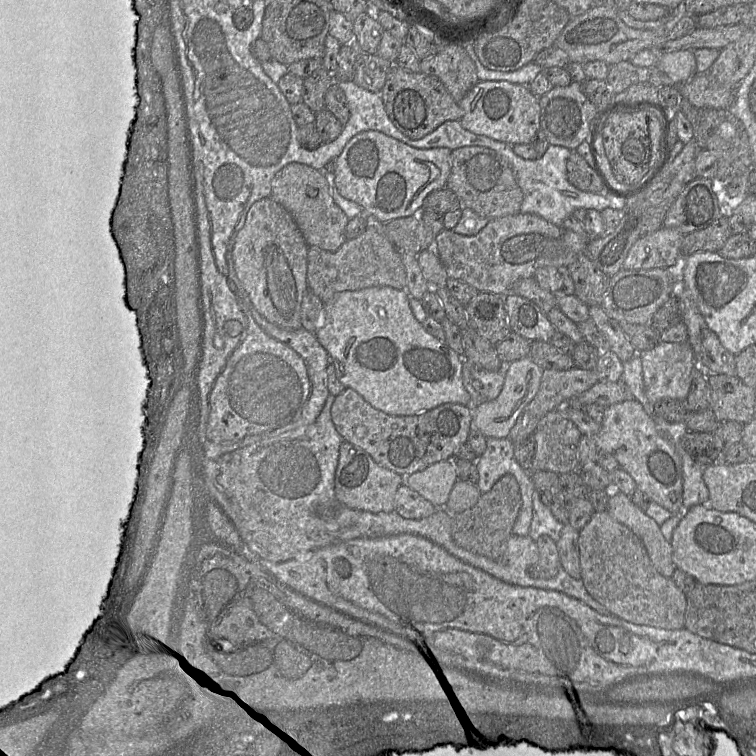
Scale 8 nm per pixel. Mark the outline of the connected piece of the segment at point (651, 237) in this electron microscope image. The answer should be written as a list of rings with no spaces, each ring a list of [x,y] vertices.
[[[672,228],[642,235],[630,248],[623,262],[624,270],[669,268],[678,263],[685,234]]]

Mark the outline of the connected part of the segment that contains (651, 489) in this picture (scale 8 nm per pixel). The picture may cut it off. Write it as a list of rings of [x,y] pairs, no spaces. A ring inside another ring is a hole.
[[[634,398],[605,408],[599,432],[593,436],[599,450],[615,457],[619,468],[627,472],[650,501],[657,503],[672,514],[682,514],[682,463],[672,442],[665,437],[640,402]]]

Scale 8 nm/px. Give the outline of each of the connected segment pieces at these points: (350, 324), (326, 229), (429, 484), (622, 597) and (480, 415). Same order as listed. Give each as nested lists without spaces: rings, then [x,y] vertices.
[[[376,286],[356,291],[343,291],[337,293],[333,298],[323,304],[321,319],[315,335],[320,344],[327,351],[329,355],[329,363],[334,365],[336,376],[345,388],[353,389],[372,407],[386,414],[393,416],[412,416],[423,411],[431,410],[444,403],[458,403],[471,406],[471,397],[465,389],[462,379],[464,358],[462,355],[459,355],[451,349],[445,342],[440,341],[424,329],[412,312],[409,302],[409,294],[406,290],[398,290],[388,286]]]
[[[289,163],[272,179],[270,197],[292,215],[308,246],[336,251],[347,240],[349,218],[334,202],[327,175],[323,171],[302,163]]]
[[[454,459],[436,462],[405,477],[405,484],[437,508],[444,508],[458,480]]]
[[[595,512],[590,521],[580,530],[578,538],[579,560],[581,569],[581,580],[588,593],[600,604],[606,607],[611,615],[624,619],[637,625],[647,625],[663,629],[681,629],[685,625],[685,611],[687,606],[686,594],[683,593],[674,583],[672,578],[665,577],[658,573],[653,567],[642,541],[626,526],[614,520],[609,513]]]
[[[528,355],[508,363],[502,390],[495,399],[483,401],[474,409],[473,425],[487,438],[508,438],[523,409],[536,395],[543,371]]]

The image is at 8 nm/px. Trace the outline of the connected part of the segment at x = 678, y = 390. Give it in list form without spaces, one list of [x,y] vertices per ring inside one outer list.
[[[660,341],[653,349],[638,353],[642,361],[644,389],[650,403],[655,404],[664,398],[686,400],[693,372],[699,367],[688,341],[679,343]]]

